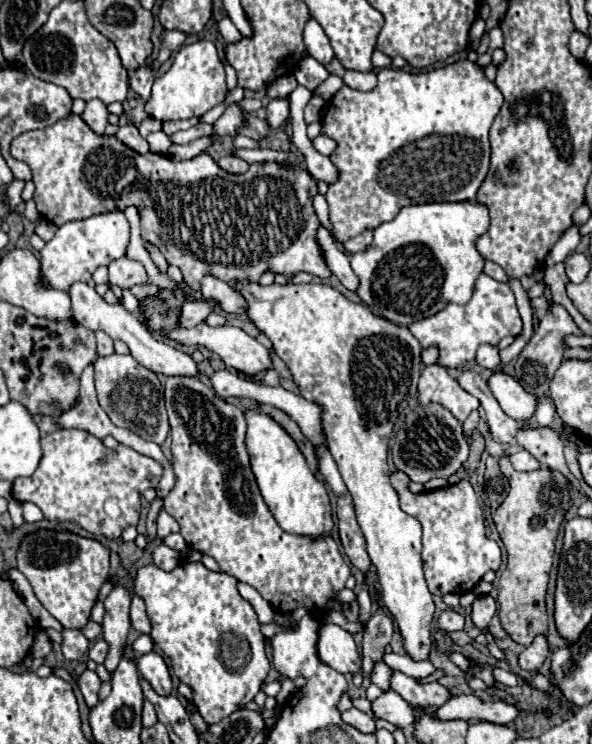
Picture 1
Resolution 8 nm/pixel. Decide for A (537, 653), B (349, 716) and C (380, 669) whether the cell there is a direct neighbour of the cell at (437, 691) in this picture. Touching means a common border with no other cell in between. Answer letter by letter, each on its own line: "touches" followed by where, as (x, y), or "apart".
A: apart
B: apart
C: touches (390, 679)

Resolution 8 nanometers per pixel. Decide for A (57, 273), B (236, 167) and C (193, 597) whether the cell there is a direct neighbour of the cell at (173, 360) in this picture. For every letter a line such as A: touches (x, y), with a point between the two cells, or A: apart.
A: touches (79, 281)
B: apart
C: apart

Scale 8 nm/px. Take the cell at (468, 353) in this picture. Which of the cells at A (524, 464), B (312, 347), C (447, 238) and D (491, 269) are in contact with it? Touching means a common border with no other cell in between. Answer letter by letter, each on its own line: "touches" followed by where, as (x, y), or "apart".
A: apart
B: touches (414, 336)
C: touches (450, 303)
D: touches (493, 278)

